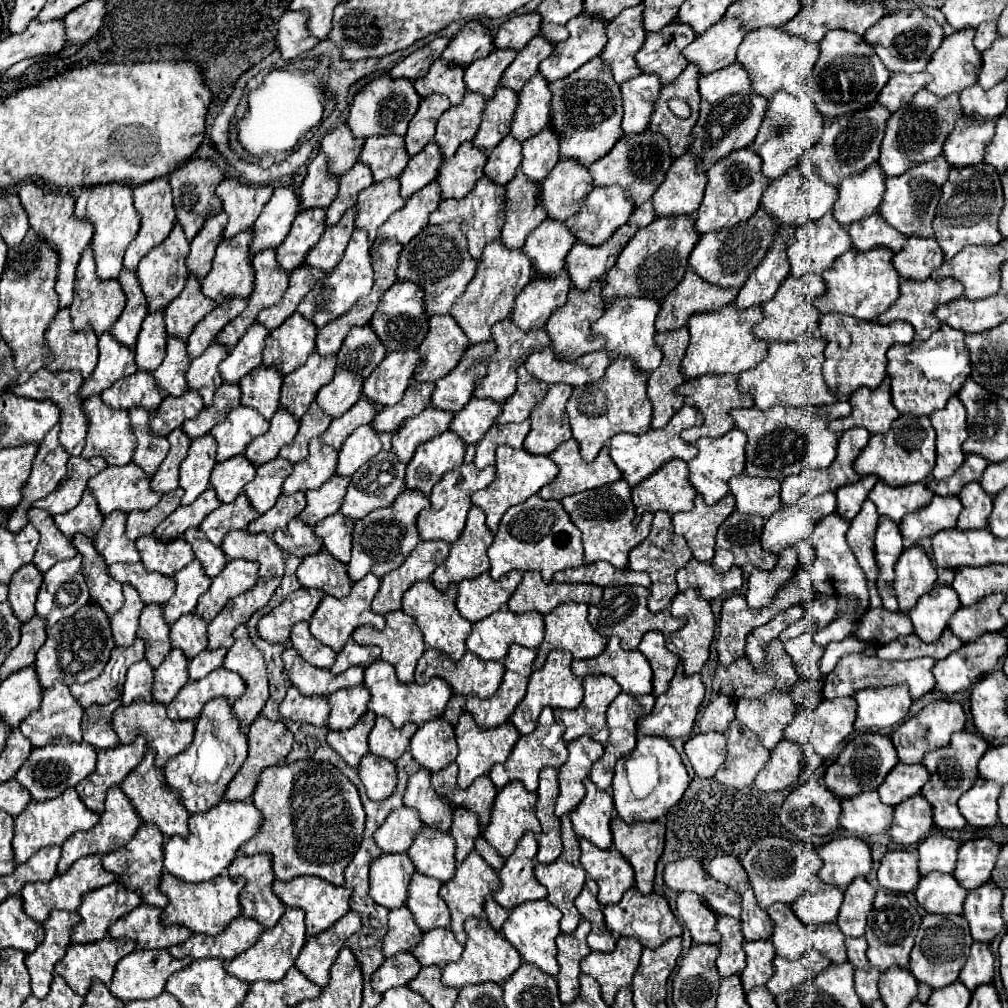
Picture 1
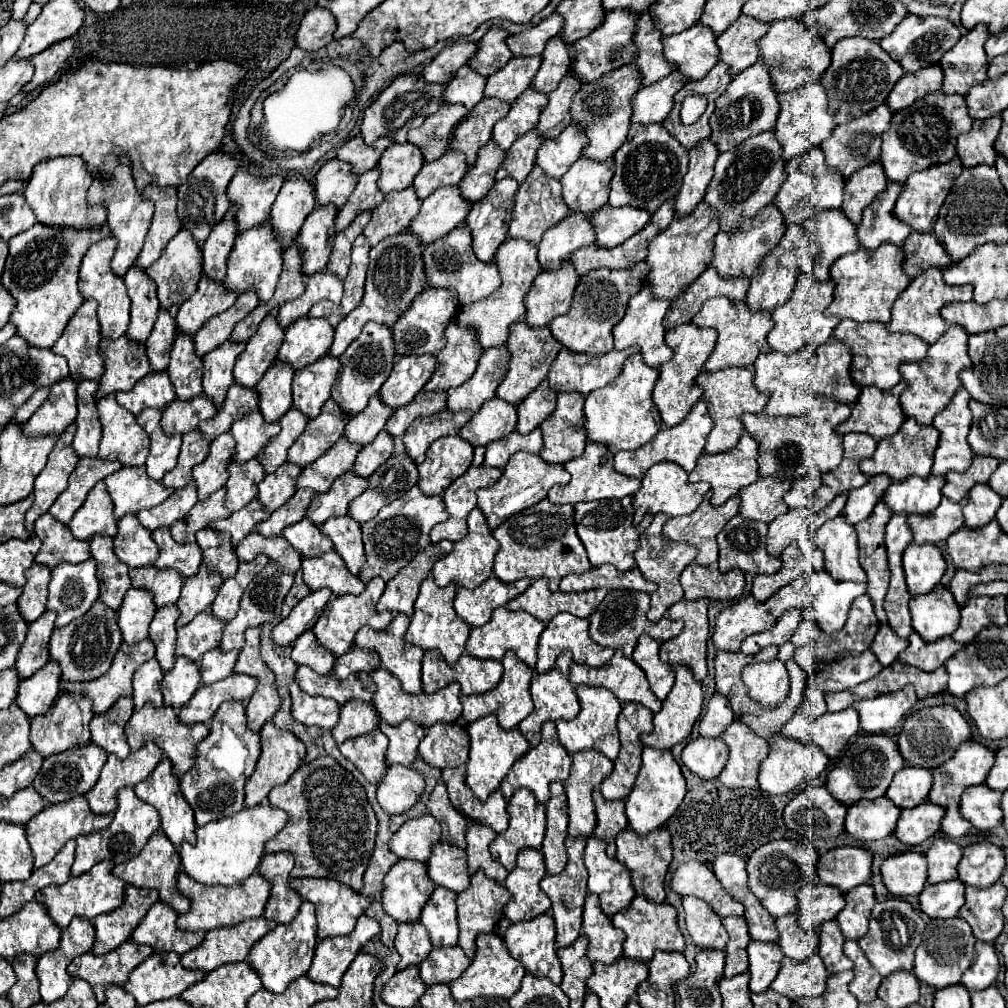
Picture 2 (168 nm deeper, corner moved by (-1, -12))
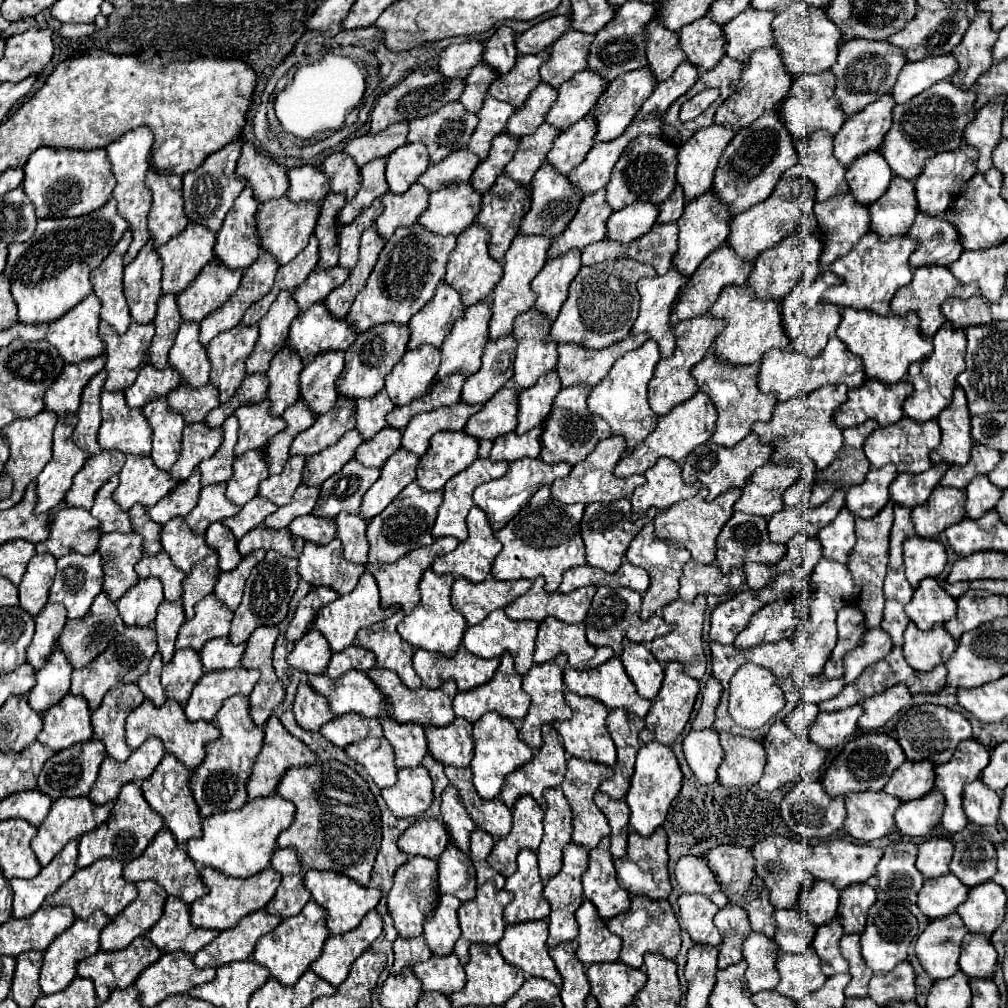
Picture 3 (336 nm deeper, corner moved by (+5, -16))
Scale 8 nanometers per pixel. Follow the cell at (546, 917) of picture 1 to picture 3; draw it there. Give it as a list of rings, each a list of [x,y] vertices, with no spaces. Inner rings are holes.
[[[535,920],[535,922],[519,922],[505,928],[505,936],[497,944],[503,958],[521,968],[525,972],[525,978],[539,976],[547,978],[555,986],[561,986],[561,974],[557,972],[547,946],[547,920]]]

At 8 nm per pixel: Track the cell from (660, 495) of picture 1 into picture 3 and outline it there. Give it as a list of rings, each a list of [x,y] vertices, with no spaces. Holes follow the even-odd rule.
[[[669,458],[657,460],[657,464],[645,472],[645,478],[647,482],[631,496],[633,520],[643,518],[649,508],[665,510],[679,500],[693,498],[701,488],[699,482],[695,486],[687,486],[681,478],[681,464]]]

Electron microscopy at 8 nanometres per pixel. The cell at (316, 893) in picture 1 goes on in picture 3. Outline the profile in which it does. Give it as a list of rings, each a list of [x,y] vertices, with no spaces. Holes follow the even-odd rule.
[[[307,870],[305,886],[311,892],[313,900],[327,910],[327,928],[331,930],[331,934],[345,934],[355,926],[359,926],[365,914],[373,910],[381,898],[381,888],[367,888],[347,878],[345,874],[331,872],[331,870]]]

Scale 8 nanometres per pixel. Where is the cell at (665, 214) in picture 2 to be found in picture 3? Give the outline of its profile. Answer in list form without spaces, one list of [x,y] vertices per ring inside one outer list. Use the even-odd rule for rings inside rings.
[[[677,184],[673,194],[659,206],[659,224],[663,222],[675,222],[681,218],[683,214],[683,208],[685,208],[685,194],[683,194],[683,188]]]

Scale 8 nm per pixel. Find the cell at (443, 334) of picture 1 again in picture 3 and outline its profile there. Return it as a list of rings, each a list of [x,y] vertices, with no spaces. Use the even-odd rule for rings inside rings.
[[[491,298],[469,306],[445,338],[441,352],[441,366],[437,378],[445,378],[453,372],[473,374],[481,366],[483,348],[489,342]]]

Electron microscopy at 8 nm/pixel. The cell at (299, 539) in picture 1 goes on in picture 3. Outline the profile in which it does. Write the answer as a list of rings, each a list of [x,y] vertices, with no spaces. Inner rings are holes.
[[[307,514],[301,518],[295,518],[289,526],[293,536],[299,536],[303,540],[315,542],[315,544],[327,544],[335,538],[337,524],[335,518],[321,518],[315,514]]]

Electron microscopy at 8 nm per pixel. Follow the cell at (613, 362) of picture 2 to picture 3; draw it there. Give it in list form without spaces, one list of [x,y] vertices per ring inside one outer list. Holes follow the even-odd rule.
[[[633,334],[627,340],[615,342],[601,350],[585,348],[581,344],[559,344],[557,374],[563,388],[577,382],[587,382],[591,386],[599,384],[619,356],[639,348],[645,340],[649,340],[649,334]]]

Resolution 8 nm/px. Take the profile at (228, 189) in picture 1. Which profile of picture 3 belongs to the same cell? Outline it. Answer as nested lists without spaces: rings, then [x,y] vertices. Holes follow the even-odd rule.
[[[253,142],[243,144],[241,158],[237,162],[237,176],[245,178],[253,186],[259,202],[285,196],[289,188],[287,168],[269,158],[267,152],[259,152]]]

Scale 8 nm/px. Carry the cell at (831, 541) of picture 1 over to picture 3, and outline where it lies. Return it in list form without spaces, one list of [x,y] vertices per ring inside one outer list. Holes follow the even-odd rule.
[[[843,508],[833,522],[819,530],[817,538],[823,544],[823,556],[847,564],[847,556],[855,544],[855,516]]]

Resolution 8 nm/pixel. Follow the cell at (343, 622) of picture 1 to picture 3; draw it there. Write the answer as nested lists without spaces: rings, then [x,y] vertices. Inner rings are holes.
[[[363,572],[361,578],[359,578],[357,588],[353,592],[349,592],[345,596],[339,596],[333,604],[327,604],[325,608],[321,608],[321,612],[317,614],[315,626],[327,638],[331,650],[337,652],[337,650],[343,650],[343,648],[353,644],[353,640],[357,636],[357,630],[361,630],[367,624],[375,624],[375,622],[381,622],[381,620],[390,618],[395,612],[395,608],[381,608],[377,582],[373,580],[373,576],[369,572]]]

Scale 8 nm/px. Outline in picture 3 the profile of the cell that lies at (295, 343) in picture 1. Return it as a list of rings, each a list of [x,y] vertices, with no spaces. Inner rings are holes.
[[[317,302],[293,320],[287,342],[305,362],[311,362],[319,354],[337,348],[347,350],[355,338],[357,332],[347,318],[331,316],[325,304]]]

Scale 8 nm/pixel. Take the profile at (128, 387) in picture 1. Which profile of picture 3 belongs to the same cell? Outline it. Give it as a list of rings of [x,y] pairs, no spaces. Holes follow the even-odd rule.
[[[153,364],[141,366],[141,372],[133,386],[125,390],[125,398],[129,408],[143,408],[149,404],[149,400],[155,400],[157,396],[167,396],[173,388],[181,384],[181,374],[175,368],[163,368],[157,370]]]

